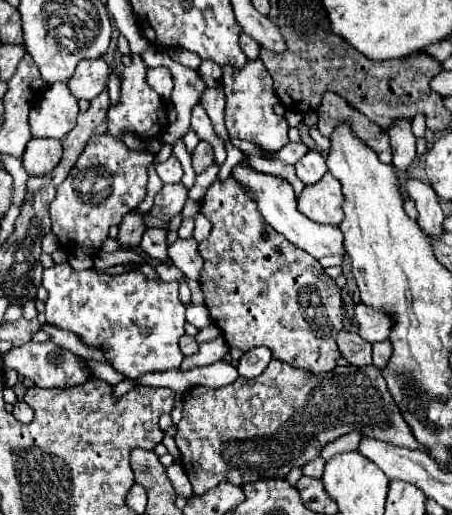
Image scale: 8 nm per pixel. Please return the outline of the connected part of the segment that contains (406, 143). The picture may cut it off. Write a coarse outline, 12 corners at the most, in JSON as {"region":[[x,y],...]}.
{"region":[[408,125],[392,129],[394,167],[406,173],[416,157]]}

